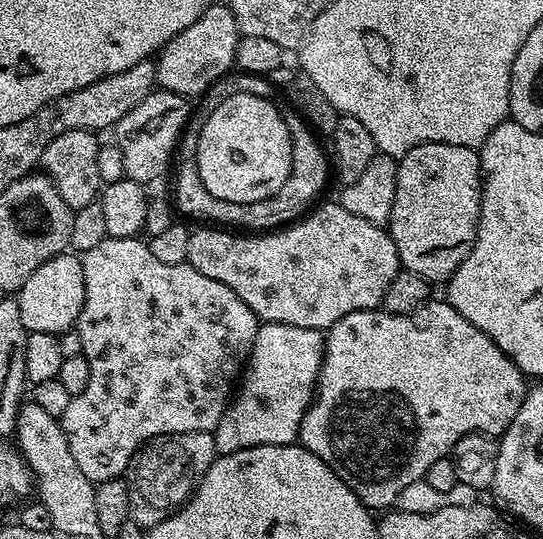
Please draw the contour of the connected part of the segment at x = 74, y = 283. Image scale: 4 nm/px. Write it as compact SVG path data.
M63 253L44 261L18 292L16 298L20 305L20 321L27 332L52 333L59 336L71 330L84 309L84 269L81 258L74 253Z

